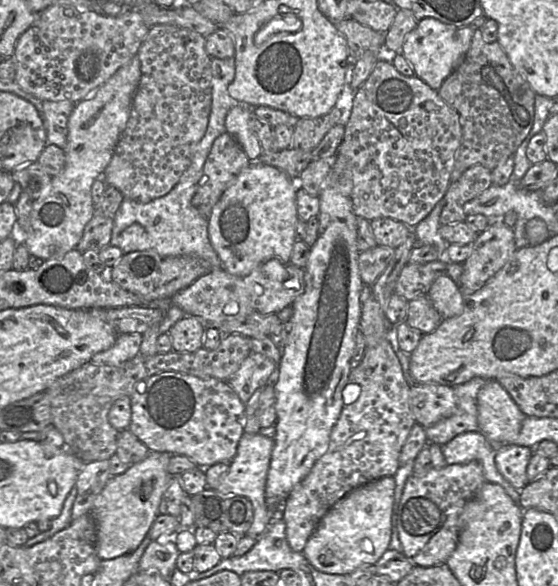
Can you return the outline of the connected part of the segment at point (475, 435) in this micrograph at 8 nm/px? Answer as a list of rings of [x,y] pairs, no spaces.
[[[463,432],[440,446],[447,464],[479,462],[486,482],[502,486],[506,493],[519,503],[520,491],[516,490],[497,470],[495,463],[497,449],[481,432]]]

